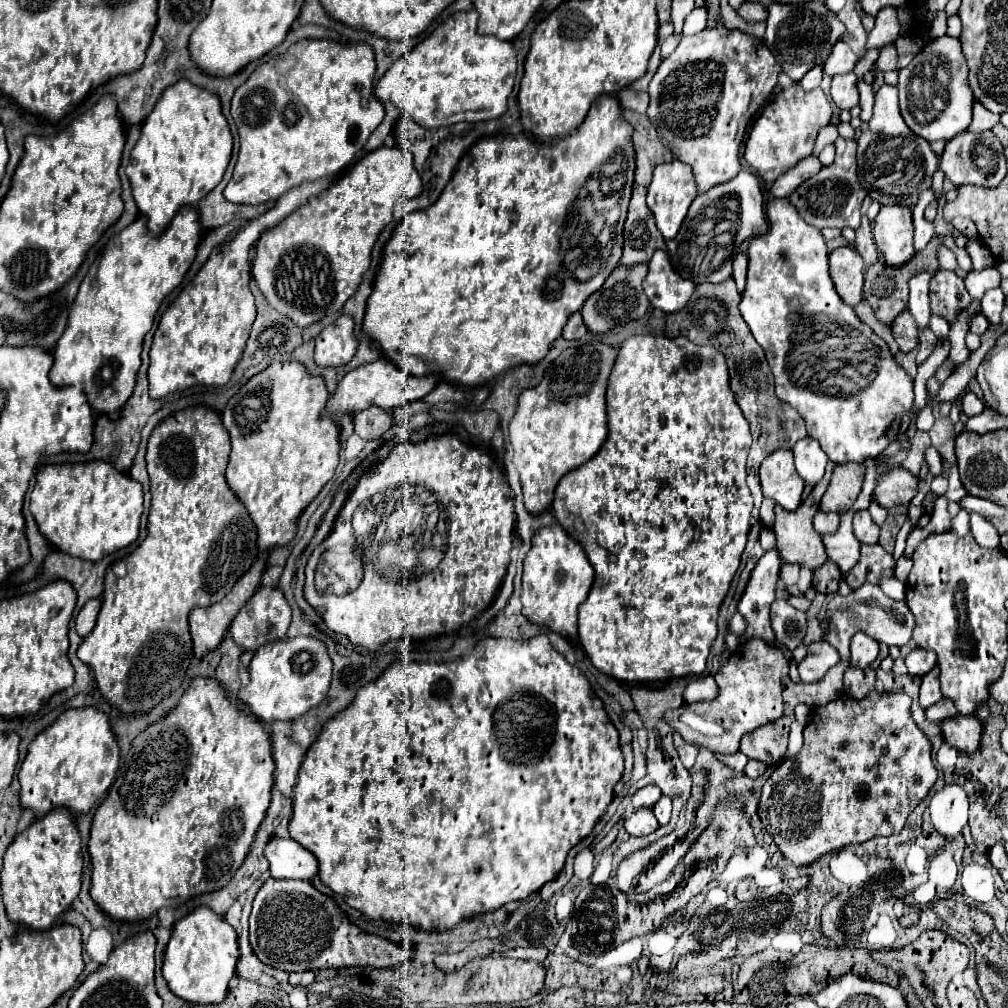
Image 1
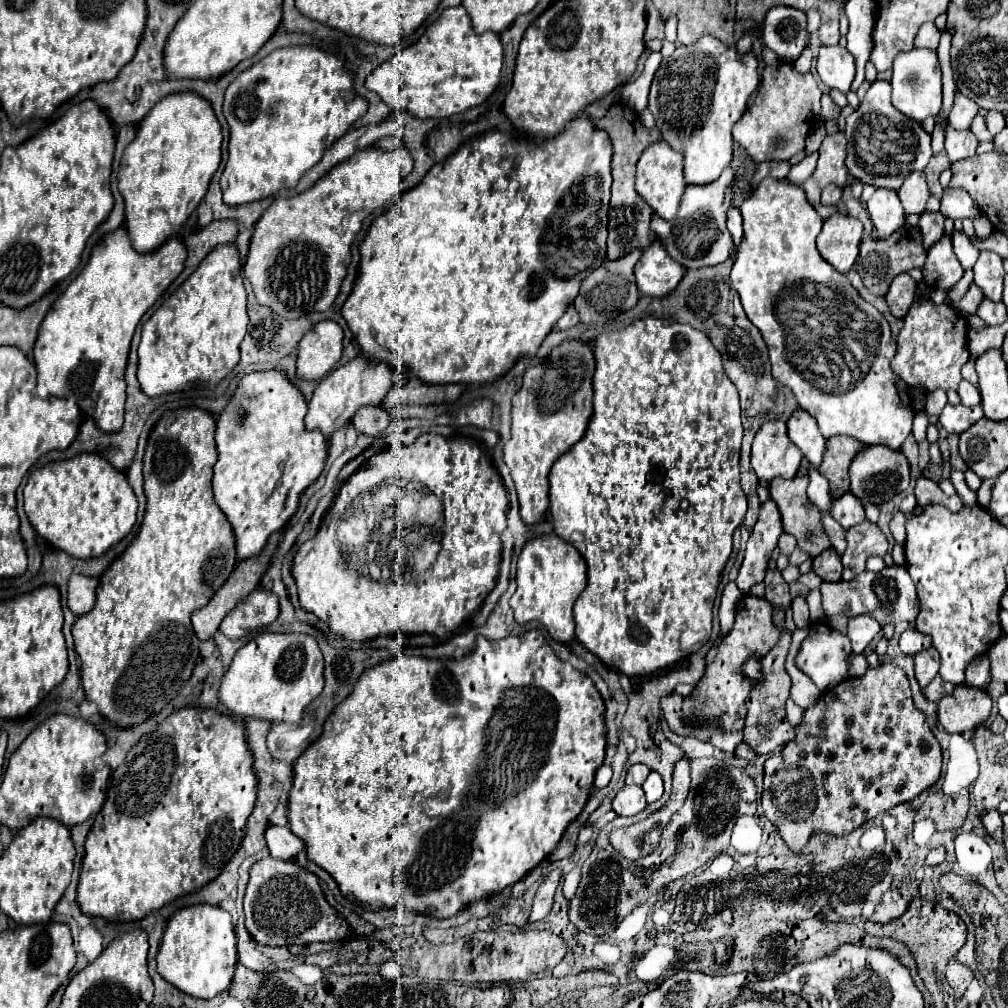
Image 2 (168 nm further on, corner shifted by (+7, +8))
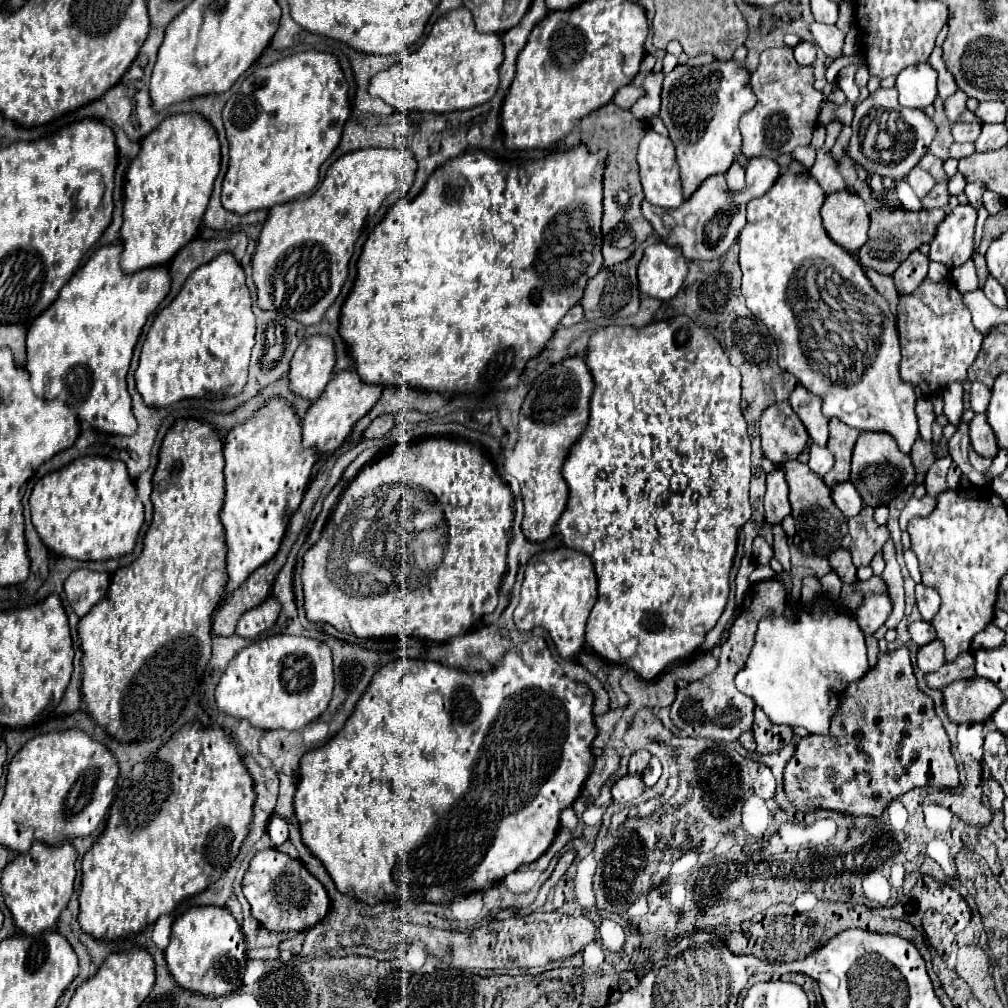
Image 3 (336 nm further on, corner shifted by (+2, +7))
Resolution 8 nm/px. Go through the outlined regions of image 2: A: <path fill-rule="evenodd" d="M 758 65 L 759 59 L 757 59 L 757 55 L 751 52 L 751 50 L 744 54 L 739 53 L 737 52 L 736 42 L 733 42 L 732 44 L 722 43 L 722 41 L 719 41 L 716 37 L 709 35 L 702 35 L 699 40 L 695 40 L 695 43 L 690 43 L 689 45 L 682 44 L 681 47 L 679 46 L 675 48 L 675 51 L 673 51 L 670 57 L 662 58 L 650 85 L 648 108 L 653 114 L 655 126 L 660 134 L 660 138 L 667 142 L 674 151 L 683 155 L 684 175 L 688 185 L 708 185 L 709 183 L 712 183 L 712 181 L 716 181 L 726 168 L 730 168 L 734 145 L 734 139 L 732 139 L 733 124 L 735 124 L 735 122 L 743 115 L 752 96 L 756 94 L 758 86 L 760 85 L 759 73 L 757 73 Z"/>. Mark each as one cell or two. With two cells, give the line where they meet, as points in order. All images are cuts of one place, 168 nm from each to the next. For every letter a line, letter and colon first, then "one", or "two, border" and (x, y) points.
A: one

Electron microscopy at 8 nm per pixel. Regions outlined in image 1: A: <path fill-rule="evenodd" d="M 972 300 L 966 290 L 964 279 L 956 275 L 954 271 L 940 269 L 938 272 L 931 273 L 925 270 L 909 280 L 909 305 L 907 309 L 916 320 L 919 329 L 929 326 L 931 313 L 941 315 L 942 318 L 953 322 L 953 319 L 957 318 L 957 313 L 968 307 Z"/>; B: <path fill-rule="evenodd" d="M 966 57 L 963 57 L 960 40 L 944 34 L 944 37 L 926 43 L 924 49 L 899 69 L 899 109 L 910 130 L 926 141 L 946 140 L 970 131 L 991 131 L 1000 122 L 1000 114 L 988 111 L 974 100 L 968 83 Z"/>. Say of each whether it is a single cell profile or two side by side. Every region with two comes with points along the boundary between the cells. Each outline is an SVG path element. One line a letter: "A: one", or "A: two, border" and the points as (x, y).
A: two, border (932, 273), (928, 283), (931, 312)
B: two, border (975, 101), (971, 106), (971, 118), (966, 128), (967, 130)

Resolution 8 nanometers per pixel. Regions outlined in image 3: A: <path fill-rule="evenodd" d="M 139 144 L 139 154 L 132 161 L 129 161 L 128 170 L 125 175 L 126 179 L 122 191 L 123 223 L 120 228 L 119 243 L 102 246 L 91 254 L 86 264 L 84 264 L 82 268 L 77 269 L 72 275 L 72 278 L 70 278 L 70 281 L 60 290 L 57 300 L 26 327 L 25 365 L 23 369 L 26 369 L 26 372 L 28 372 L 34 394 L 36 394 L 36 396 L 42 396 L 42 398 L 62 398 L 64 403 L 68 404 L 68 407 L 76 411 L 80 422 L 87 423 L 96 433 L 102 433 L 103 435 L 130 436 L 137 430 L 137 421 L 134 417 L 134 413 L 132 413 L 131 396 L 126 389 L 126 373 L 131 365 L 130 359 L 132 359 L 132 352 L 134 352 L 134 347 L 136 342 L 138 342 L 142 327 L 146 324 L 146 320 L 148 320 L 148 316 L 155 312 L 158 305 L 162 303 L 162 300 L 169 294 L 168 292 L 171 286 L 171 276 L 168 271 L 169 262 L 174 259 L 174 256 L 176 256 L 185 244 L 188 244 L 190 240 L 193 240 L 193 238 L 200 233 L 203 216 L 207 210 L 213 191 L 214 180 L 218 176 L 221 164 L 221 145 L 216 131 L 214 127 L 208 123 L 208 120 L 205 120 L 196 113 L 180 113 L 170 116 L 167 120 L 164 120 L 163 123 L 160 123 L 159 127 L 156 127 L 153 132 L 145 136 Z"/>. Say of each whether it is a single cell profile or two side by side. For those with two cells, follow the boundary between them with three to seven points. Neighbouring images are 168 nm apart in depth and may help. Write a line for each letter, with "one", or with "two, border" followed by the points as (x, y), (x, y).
A: two, border (119, 243), (122, 249), (119, 265), (125, 272), (133, 273), (159, 265), (167, 267)

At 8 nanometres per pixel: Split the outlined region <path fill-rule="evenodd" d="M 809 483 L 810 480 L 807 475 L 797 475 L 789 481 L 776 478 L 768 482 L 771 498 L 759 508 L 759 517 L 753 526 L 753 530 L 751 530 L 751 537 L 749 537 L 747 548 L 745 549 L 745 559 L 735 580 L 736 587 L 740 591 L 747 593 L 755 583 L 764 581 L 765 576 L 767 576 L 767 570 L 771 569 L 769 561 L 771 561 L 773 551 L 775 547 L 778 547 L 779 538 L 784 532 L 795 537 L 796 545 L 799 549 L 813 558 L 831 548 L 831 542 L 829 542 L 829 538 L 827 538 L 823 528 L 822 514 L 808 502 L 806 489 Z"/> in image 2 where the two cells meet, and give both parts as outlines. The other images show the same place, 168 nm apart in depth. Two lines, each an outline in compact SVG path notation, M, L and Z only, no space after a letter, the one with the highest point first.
M795 476L795 478L783 480L781 478L772 479L768 482L770 499L777 504L779 513L781 514L781 522L783 531L792 537L795 537L796 545L805 554L815 558L826 549L831 548L831 542L827 538L827 534L823 528L822 514L816 510L815 506L811 506L808 502L806 489L810 480L806 476Z
M768 499L759 508L759 517L751 530L745 549L745 559L735 580L740 591L747 593L755 583L764 581L767 570L771 569L769 561L775 547L778 547L782 533L784 531L777 504Z

